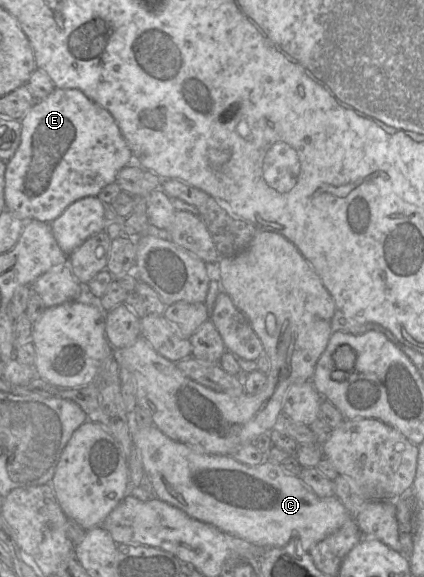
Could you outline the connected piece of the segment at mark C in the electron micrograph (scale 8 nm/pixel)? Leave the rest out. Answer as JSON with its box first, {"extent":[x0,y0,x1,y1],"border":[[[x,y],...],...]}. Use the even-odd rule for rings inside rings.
{"extent":[131,425,350,552],"border":[[[154,425],[139,427],[131,438],[141,452],[144,471],[152,482],[155,497],[183,510],[193,519],[259,547],[283,547],[291,540],[298,540],[309,552],[315,544],[337,531],[350,516],[337,496],[317,496],[298,476],[286,473],[280,464],[264,461],[257,466],[248,466],[230,455],[210,454],[202,448],[174,441]]]}

